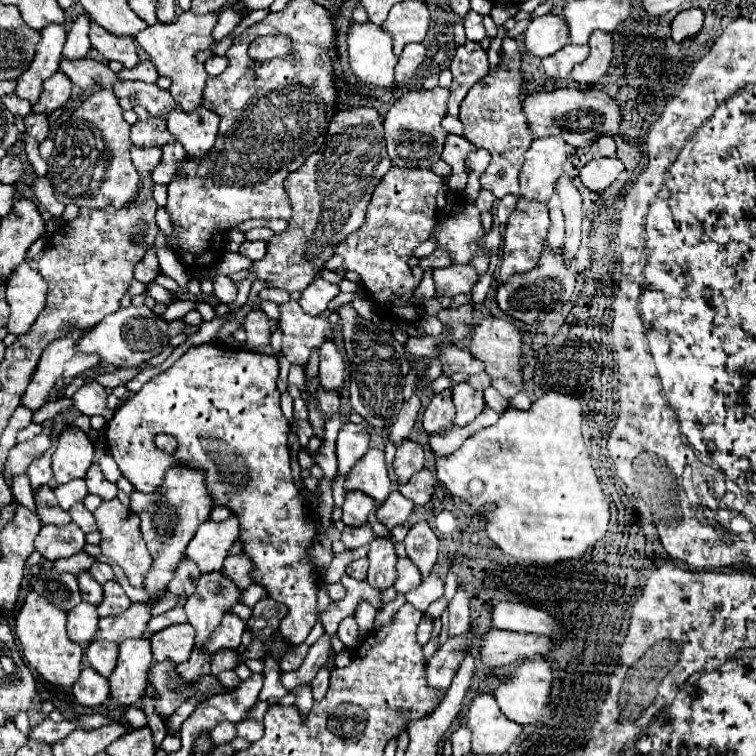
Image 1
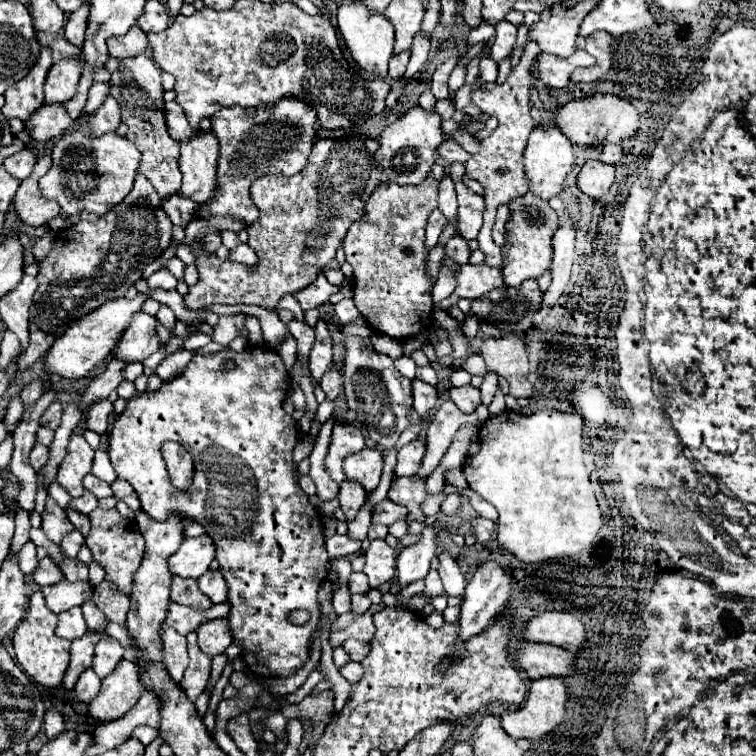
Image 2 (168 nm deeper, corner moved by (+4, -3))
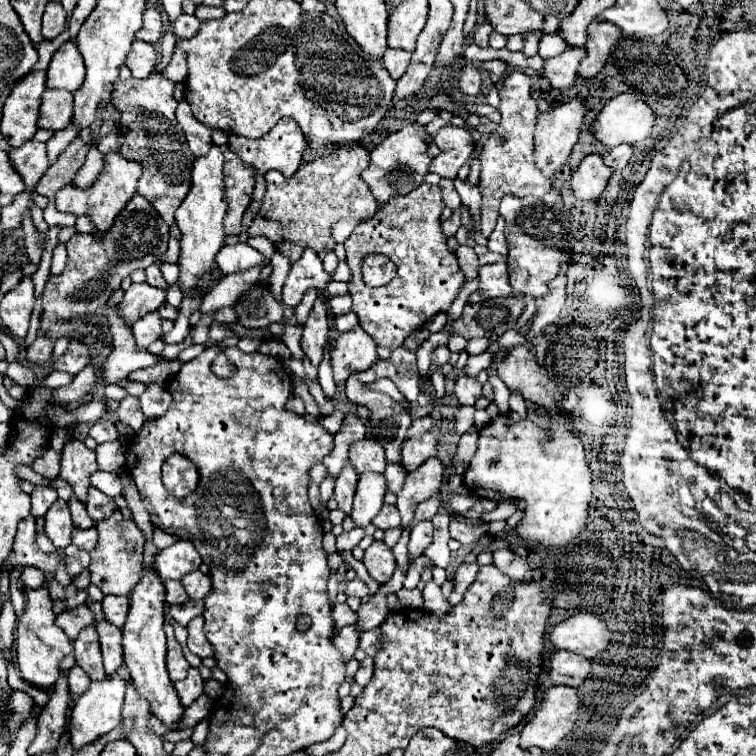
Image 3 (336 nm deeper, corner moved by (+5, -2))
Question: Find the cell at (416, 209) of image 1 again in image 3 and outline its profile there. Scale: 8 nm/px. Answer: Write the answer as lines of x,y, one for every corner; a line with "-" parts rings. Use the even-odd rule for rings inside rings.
422,183
408,195
390,199
378,213
360,223
354,233
344,241
346,263
352,279
348,281
348,293
352,297
352,311
360,319
360,327
380,347
398,349
404,339
428,323
436,313
448,313
456,295
466,283
466,277
458,265
454,251
446,245
446,235
440,227
440,213
444,201
438,185
-
406,243
408,247
400,247
-
368,253
384,253
392,257
398,267
398,275
384,287
368,287
360,279
360,263

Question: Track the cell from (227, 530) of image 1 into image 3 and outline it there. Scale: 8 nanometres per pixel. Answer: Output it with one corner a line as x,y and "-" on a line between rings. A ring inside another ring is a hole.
176,541
156,555
154,569
162,581
182,579
186,573
196,571
202,565
198,551
188,541

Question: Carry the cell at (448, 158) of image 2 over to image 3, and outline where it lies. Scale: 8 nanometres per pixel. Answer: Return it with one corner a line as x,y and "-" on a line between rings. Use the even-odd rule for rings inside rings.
444,125
438,129
434,141
442,149
442,153
432,159
430,171
444,179
456,179
458,169
468,161
470,153
474,151
470,131
464,127

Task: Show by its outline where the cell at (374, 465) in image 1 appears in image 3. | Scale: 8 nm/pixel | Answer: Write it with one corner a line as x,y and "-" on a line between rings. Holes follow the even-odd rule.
376,439
354,441
350,447
350,463
360,475
362,473
384,473
386,469
384,447
376,443

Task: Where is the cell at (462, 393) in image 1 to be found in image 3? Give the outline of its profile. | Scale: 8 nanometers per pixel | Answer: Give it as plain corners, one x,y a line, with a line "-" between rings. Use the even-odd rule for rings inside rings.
462,375
462,377
456,379
454,395
456,395
456,399
458,399
460,405
474,405
476,399
482,395
482,385
478,383
476,377

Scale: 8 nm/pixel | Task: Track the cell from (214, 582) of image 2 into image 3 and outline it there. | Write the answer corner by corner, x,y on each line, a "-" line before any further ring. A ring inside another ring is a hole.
192,571
184,575
180,583
184,585
190,599
204,599
204,595
208,595
208,587
212,587
208,575
204,575
202,571

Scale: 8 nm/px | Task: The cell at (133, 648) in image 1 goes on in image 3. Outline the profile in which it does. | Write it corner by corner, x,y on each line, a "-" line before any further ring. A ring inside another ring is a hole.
110,675
100,683
92,683
88,691
78,697
70,715
70,743
74,749
82,749
88,743
98,741
102,735
110,733
122,723
122,703
124,703
124,679
120,675

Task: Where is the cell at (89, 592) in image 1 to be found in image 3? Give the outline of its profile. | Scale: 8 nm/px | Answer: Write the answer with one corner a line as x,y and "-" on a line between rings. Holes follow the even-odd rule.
94,625
80,631
78,639
74,641
74,657
76,657
76,665
82,667
92,681
106,679
106,673
104,673
104,667
102,667
100,643
96,639

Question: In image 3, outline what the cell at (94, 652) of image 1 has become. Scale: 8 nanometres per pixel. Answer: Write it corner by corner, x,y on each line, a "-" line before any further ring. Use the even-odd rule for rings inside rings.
100,621
96,623
96,631
98,631
98,639
100,639
100,647
102,647
102,657
104,657
104,669
108,675
116,673
122,663
122,631
108,623
108,621

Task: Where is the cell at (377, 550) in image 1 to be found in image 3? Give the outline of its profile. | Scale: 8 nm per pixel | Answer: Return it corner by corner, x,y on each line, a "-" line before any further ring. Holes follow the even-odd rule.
374,541
366,549
362,563
366,565
370,577
378,583
386,583
392,577
392,571
396,567
396,559
394,559
392,551
382,541

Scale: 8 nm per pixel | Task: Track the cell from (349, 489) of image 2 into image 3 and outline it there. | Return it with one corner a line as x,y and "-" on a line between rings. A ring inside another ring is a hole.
346,465
344,471
336,477
336,489
334,489
334,499
338,503
338,509
342,509
346,515
352,511
352,499
358,487
358,473
354,471
352,465

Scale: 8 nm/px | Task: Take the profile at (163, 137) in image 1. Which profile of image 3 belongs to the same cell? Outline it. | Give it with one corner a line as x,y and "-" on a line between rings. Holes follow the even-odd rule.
152,73
148,79
142,79
142,81
140,79
128,79
126,83
120,81
120,83
116,83
116,87
112,91
112,105
122,115
120,133
124,135
124,145
122,145
120,153
126,159
138,161
142,165
142,177
138,181
138,193
144,195
152,203
152,207
158,211
158,215
164,219
166,225
172,225
176,207
180,207
180,203
184,201
184,197
190,191
190,179
192,179
192,165
190,163
194,163
194,155
190,161
190,149
188,149
184,131
176,121
178,101
174,99
174,83
170,79
164,79
160,73

